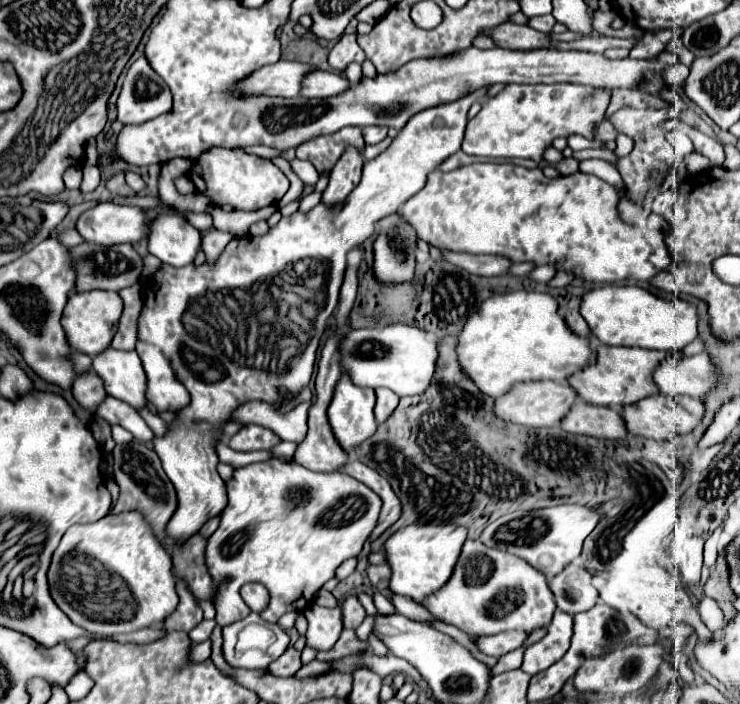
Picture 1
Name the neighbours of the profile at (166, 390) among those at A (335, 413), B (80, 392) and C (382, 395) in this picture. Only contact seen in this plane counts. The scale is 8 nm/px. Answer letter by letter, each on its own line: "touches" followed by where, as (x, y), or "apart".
A: apart
B: apart
C: apart

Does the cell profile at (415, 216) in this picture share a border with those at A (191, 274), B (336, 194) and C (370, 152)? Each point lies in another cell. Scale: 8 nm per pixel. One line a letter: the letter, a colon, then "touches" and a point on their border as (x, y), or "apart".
A: touches (418, 190)
B: apart
C: apart

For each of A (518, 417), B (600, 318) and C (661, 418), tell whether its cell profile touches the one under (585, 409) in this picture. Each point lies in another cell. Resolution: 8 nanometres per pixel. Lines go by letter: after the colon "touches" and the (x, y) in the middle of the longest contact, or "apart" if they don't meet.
A: touches (567, 411)
B: apart
C: touches (623, 422)

